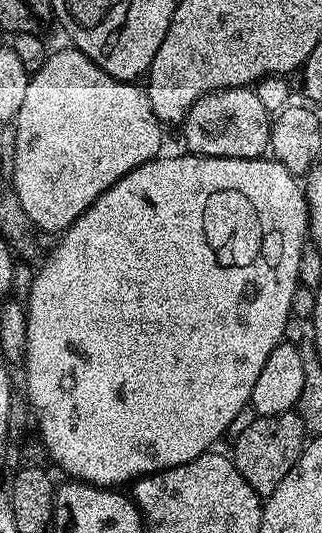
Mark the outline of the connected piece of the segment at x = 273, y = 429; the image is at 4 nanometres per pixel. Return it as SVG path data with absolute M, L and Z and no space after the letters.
M299 411L283 412L273 416L257 416L242 436L231 445L230 455L236 463L238 474L250 482L253 490L262 498L273 496L286 474L294 470L306 447L306 429Z

